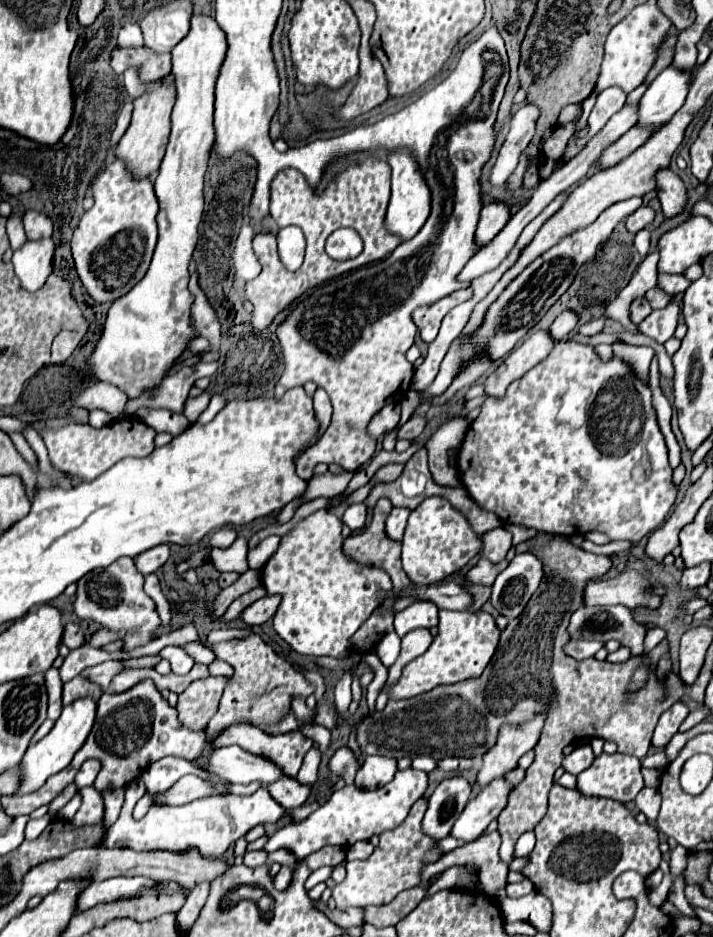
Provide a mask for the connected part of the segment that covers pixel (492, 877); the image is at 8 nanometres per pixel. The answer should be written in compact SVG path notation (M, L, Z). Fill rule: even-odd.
M497 831L479 837L473 843L467 843L451 853L445 853L439 861L425 865L423 869L423 881L427 881L429 877L443 873L445 869L453 867L453 865L467 865L473 863L479 867L479 881L483 885L485 895L495 897L497 889L505 887L505 879L507 879L507 863L503 863L499 859L499 843L501 837L497 835Z

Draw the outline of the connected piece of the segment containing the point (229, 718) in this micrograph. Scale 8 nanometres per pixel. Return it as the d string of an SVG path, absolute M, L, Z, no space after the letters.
M255 633L243 639L231 639L207 647L217 655L217 659L223 659L235 669L231 687L225 689L219 709L207 725L209 735L217 735L229 723L277 723L277 719L281 719L281 715L289 711L291 697L309 697L315 691L315 685L309 683L301 671L291 667L283 657L275 655L273 649L267 647L267 643Z

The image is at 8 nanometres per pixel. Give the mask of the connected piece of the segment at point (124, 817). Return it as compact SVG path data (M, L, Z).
M141 777L129 783L125 787L125 803L121 809L121 815L117 823L107 831L105 847L131 847L133 851L173 851L173 853L185 853L189 849L197 849L201 857L221 857L231 843L235 843L239 837L245 837L249 829L255 825L275 823L283 809L281 805L269 797L265 787L255 791L249 797L237 797L237 795L225 795L225 797L207 797L191 801L189 805L179 807L151 807L147 815L141 821L135 821L131 817L135 801L143 797L143 781Z

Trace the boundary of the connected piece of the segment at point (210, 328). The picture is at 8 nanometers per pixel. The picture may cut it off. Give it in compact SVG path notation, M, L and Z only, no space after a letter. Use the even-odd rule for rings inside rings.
M197 273L191 275L189 291L195 297L191 309L193 309L193 325L197 329L197 335L205 337L205 339L211 339L211 349L217 351L219 349L219 329L221 329L219 317L217 317L215 309L211 307L207 295L201 291L199 275Z

